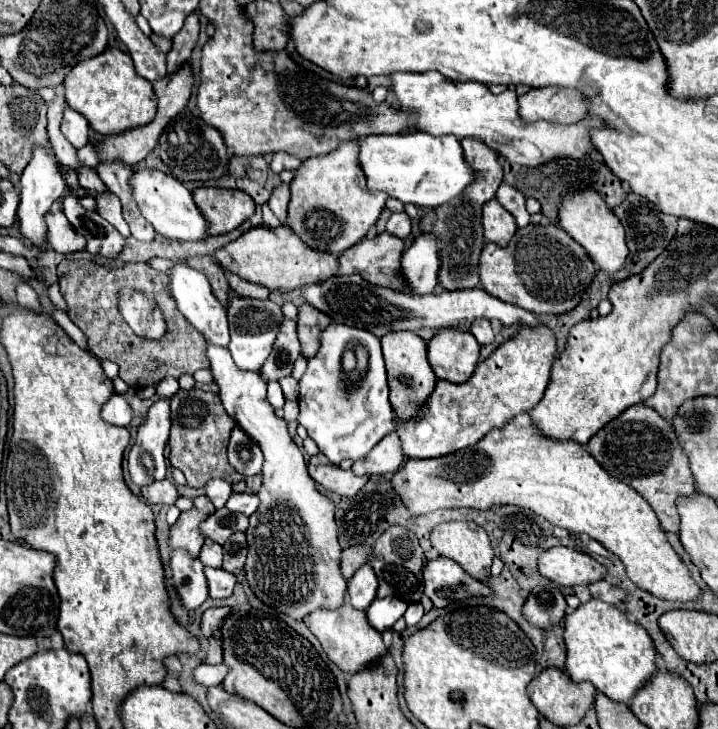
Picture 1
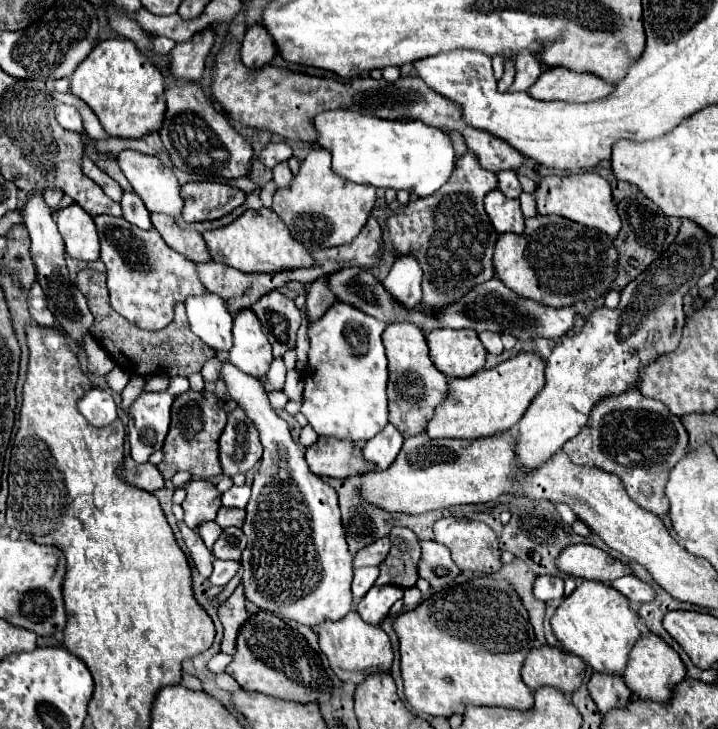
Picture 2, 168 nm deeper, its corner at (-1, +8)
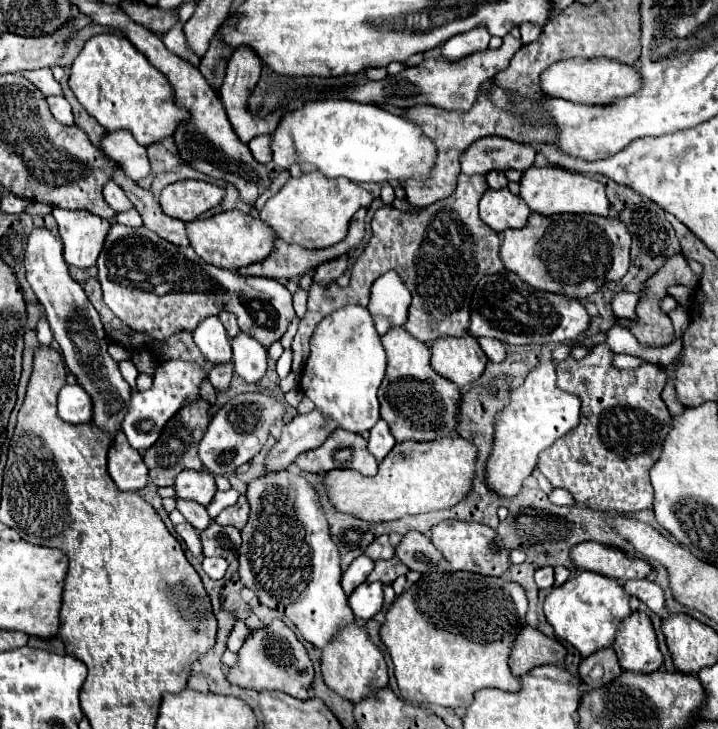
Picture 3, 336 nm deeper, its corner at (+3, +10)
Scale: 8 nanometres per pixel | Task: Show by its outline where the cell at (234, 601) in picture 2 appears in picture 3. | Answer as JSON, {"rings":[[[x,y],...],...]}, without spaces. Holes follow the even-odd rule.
{"rings":[[[235,620],[235,626],[229,632],[229,636],[227,636],[227,650],[237,654],[241,644],[243,644],[243,640],[247,638],[247,634],[249,634],[249,628],[245,626],[245,622],[243,620]]]}

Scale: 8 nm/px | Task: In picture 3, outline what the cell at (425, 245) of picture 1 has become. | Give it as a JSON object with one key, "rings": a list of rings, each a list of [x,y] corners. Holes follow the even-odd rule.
{"rings":[[[395,270],[385,272],[371,286],[371,302],[367,310],[375,320],[379,334],[385,334],[387,328],[405,324],[407,308],[411,304],[411,292],[403,284],[401,276]]]}

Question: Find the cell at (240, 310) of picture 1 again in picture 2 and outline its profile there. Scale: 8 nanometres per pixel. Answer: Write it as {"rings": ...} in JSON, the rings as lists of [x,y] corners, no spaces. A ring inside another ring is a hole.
{"rings":[[[241,310],[233,324],[233,348],[229,362],[255,378],[265,378],[271,366],[273,354],[267,336],[261,330],[257,316],[251,310]]]}

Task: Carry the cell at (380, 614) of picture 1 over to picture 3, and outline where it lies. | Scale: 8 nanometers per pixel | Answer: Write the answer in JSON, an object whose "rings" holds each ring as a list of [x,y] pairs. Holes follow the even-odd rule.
{"rings":[[[363,582],[349,596],[349,606],[359,620],[371,620],[383,606],[383,584]]]}

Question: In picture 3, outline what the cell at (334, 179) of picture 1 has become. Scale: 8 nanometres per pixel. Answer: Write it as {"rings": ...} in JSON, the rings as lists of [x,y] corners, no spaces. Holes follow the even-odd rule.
{"rings":[[[313,170],[303,172],[299,178],[289,178],[289,182],[267,200],[259,218],[289,244],[299,244],[303,248],[329,248],[347,236],[353,214],[359,208],[369,208],[371,202],[371,192],[359,184],[347,178],[329,180],[319,170]]]}

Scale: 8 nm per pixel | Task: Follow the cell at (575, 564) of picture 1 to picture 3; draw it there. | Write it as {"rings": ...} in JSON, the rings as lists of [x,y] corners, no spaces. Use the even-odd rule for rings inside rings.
{"rings":[[[577,544],[569,552],[571,562],[577,568],[603,574],[615,580],[629,580],[629,578],[647,578],[651,574],[651,566],[635,556],[629,556],[617,548],[605,548],[603,544]]]}

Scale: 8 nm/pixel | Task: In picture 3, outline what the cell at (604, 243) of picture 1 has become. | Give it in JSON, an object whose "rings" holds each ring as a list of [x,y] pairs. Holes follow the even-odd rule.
{"rings":[[[531,166],[527,172],[523,172],[523,178],[519,182],[521,192],[519,196],[525,200],[525,204],[531,208],[531,212],[537,214],[595,214],[595,216],[609,216],[609,200],[605,196],[605,188],[601,182],[577,174],[567,172],[561,168],[539,168]]]}

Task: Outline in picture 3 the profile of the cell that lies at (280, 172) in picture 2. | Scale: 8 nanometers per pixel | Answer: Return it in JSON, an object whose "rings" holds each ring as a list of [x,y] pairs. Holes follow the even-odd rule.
{"rings":[[[321,98],[315,102],[307,102],[303,108],[285,112],[281,118],[277,130],[273,132],[273,162],[287,170],[291,162],[301,162],[309,156],[309,164],[315,164],[317,170],[323,170],[327,178],[337,178],[345,176],[353,182],[401,182],[401,180],[427,180],[435,168],[437,162],[437,146],[433,140],[429,140],[421,126],[403,118],[395,116],[375,104],[357,104],[351,100],[341,100],[341,98]]]}

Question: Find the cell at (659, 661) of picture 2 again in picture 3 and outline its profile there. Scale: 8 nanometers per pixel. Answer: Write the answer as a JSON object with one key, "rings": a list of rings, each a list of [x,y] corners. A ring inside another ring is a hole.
{"rings":[[[633,612],[621,622],[613,648],[621,668],[627,672],[651,674],[663,666],[655,628],[643,612]]]}

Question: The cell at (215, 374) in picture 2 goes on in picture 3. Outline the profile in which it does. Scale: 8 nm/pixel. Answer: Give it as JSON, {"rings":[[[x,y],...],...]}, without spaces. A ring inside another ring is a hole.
{"rings":[[[227,362],[227,364],[215,364],[215,366],[207,372],[209,382],[211,382],[217,390],[227,390],[227,388],[229,388],[229,382],[231,382],[231,376],[233,376],[233,364],[231,364],[231,362]]]}

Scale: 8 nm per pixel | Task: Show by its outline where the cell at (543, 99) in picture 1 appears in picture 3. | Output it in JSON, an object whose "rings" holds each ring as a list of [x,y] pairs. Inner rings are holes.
{"rings":[[[609,58],[561,60],[557,64],[551,64],[541,74],[541,90],[547,96],[563,98],[563,100],[579,102],[579,104],[607,104],[609,100],[637,92],[637,88],[641,88],[641,80],[639,80],[635,68],[609,60]]]}

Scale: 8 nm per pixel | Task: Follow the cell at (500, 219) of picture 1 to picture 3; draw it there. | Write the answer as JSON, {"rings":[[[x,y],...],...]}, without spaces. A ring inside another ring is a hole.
{"rings":[[[489,188],[479,202],[481,220],[495,232],[503,232],[507,228],[523,228],[527,224],[529,212],[529,206],[519,196],[511,194],[509,188]]]}

